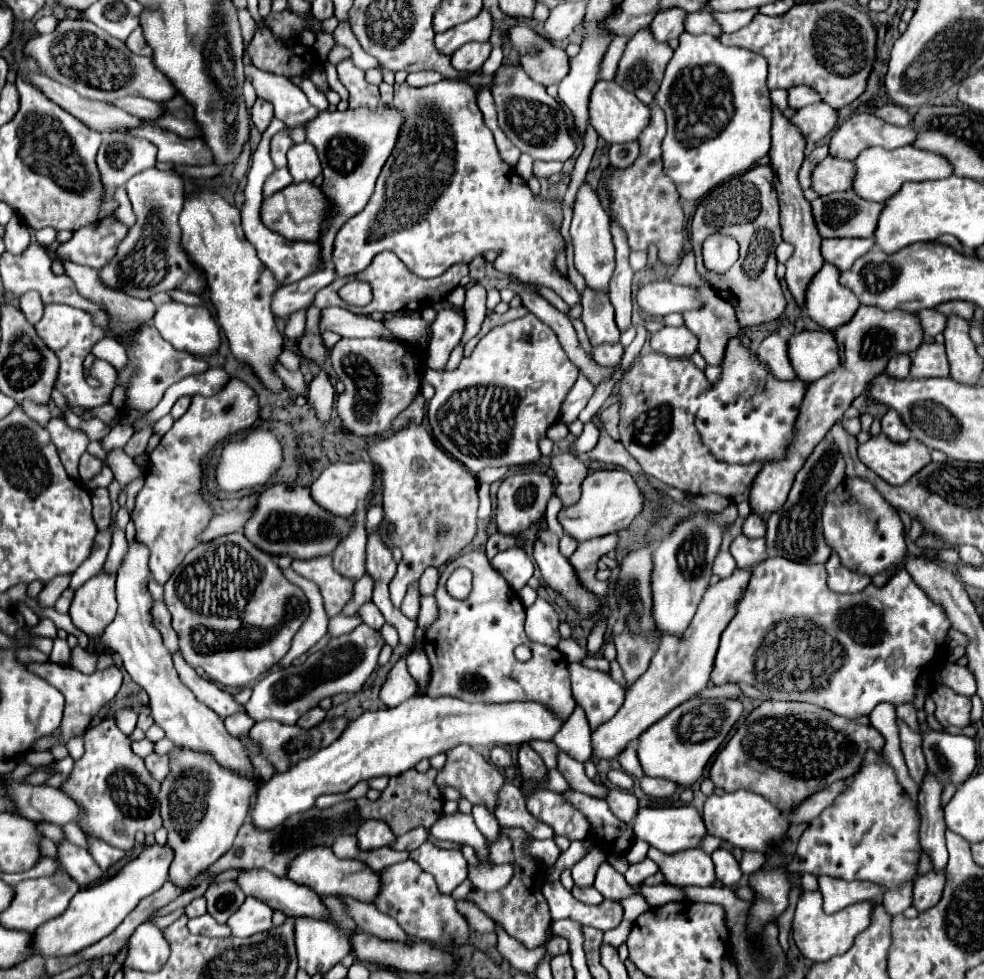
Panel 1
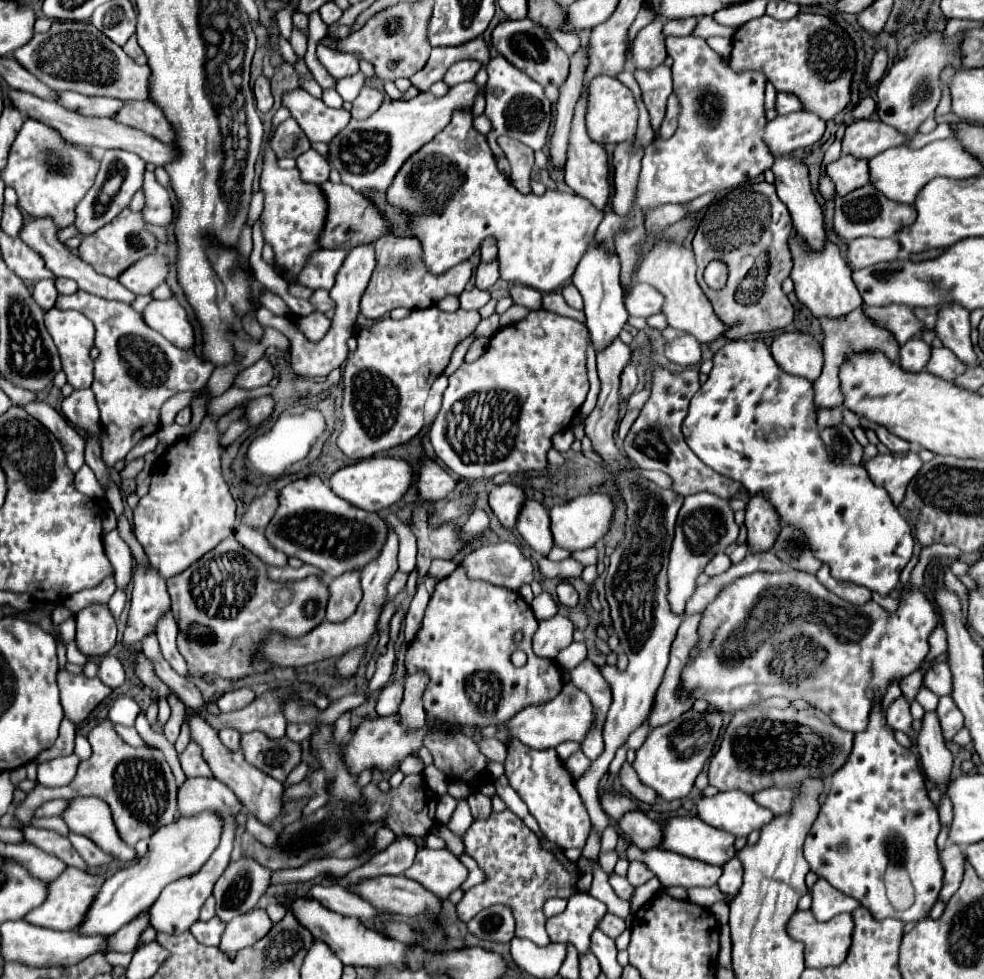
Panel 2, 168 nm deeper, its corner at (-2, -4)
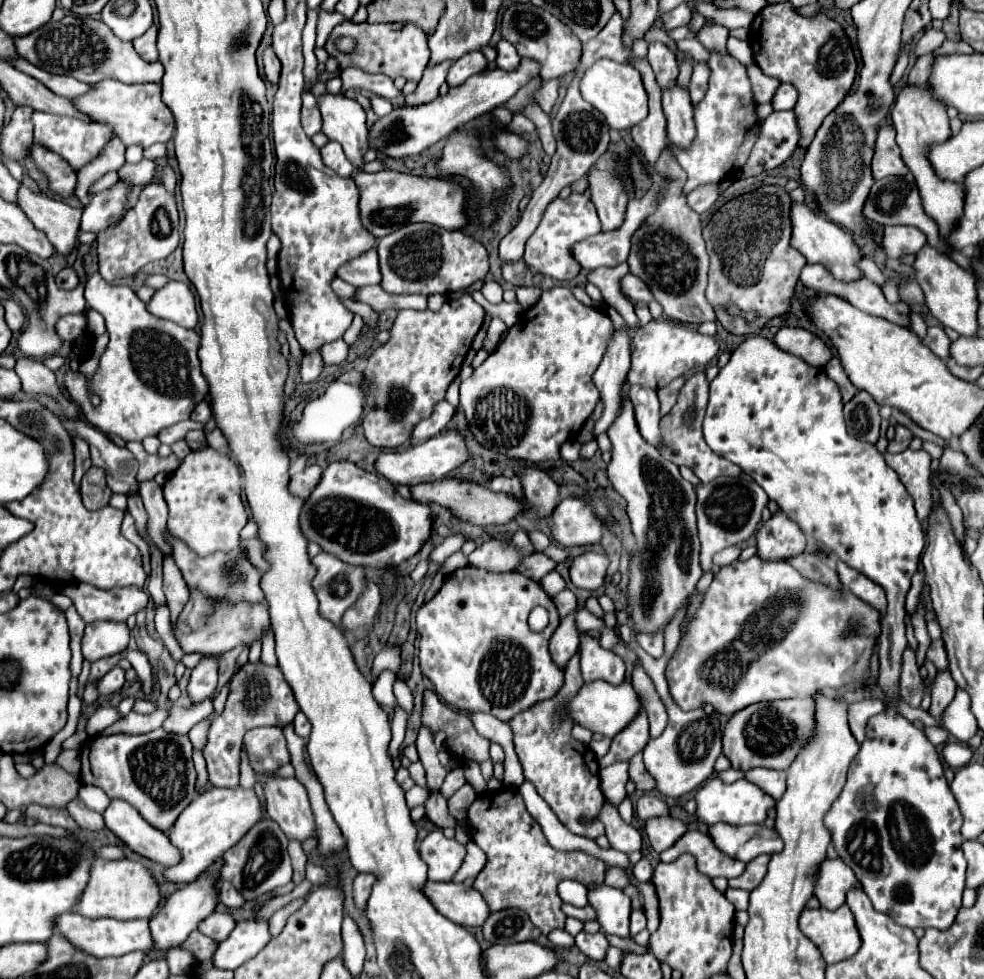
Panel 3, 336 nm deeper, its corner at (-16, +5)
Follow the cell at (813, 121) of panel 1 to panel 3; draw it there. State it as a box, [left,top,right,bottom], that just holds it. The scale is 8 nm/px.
[742,111,800,177]

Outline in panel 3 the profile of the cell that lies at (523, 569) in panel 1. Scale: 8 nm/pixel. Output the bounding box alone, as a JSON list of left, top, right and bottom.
[468,529,534,571]

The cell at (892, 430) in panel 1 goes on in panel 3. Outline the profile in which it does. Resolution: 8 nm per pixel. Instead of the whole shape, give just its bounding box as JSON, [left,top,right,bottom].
[886,425,912,453]

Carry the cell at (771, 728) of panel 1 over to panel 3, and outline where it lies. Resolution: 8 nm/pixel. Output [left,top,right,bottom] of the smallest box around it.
[722,699,814,771]

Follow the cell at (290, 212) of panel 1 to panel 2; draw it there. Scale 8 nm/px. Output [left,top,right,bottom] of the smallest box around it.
[320,182,386,250]

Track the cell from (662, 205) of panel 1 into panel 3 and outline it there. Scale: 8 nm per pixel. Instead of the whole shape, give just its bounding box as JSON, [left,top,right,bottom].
[688,63,710,105]

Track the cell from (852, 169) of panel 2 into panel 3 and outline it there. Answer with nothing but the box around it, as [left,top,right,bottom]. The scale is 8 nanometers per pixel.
[872,123,908,179]

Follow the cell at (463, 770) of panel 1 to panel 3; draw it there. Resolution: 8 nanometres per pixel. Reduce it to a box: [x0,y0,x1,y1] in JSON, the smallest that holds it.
[422,687,490,763]

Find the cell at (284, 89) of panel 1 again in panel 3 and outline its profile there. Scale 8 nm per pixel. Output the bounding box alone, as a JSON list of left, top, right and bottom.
[320,93,368,173]

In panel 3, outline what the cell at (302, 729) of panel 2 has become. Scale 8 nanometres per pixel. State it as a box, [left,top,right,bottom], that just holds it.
[294,711,310,741]

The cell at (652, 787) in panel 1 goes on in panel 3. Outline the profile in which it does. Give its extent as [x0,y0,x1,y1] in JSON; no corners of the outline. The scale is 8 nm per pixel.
[628,753,654,793]

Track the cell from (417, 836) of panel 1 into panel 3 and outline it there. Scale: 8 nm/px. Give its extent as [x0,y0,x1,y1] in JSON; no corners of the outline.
[354,873,374,909]

